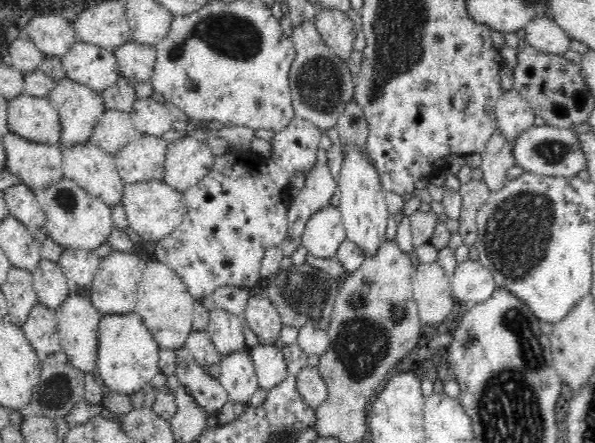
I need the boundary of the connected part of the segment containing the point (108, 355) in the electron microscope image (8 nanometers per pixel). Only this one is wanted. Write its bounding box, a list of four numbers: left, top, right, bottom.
[97,312,161,395]

